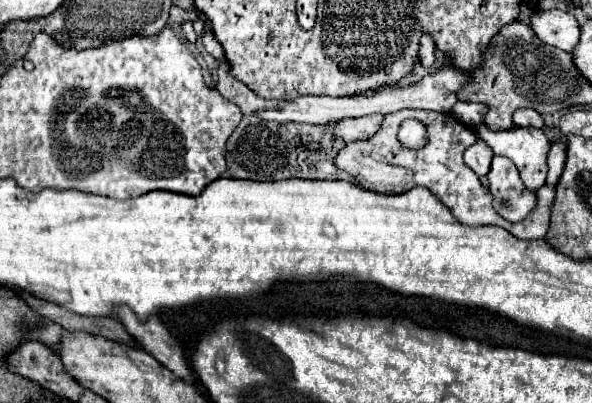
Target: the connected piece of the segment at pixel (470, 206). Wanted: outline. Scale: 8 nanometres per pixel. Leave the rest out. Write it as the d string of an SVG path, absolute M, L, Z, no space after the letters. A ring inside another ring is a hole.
M401 109L395 113L385 115L381 127L377 133L363 141L353 141L345 145L335 155L335 165L353 175L357 185L375 193L405 193L413 187L427 187L433 191L449 209L451 213L465 225L497 225L507 229L519 239L539 239L549 229L549 203L553 201L555 187L545 185L537 191L537 211L523 219L521 223L509 223L501 219L493 207L491 207L491 195L481 185L479 177L473 169L469 169L463 163L463 151L465 147L473 145L477 141L477 133L473 127L457 121L451 113L439 113L439 111L425 111L425 109ZM415 117L427 125L427 145L423 149L405 149L397 141L397 129L403 119Z

